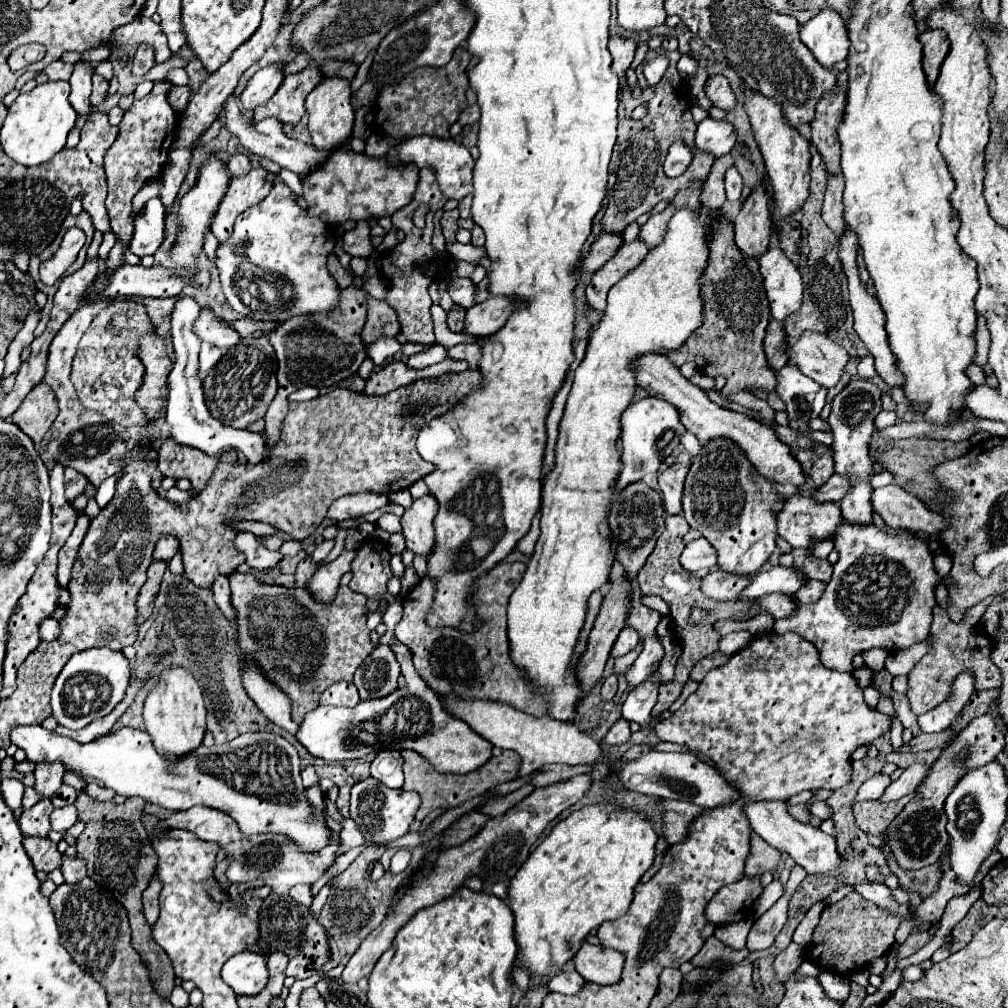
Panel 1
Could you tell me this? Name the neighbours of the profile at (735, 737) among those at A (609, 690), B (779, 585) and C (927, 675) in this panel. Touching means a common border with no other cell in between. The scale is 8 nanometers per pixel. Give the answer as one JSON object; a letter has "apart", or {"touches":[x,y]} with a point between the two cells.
{"A":"apart","B":"apart","C":"apart"}

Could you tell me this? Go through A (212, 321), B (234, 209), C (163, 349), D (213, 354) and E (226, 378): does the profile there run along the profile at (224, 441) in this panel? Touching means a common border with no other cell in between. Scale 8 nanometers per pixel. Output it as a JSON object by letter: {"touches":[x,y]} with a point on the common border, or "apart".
{"A":{"touches":[195,330]},"B":"apart","C":{"touches":[167,386]},"D":{"touches":[198,361]},"E":{"touches":[204,399]}}

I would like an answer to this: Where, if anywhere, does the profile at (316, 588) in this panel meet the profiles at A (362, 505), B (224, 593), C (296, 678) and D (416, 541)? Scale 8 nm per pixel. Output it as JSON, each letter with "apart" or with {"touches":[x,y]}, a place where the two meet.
{"A":"apart","B":"apart","C":{"touches":[319,601]},"D":"apart"}

